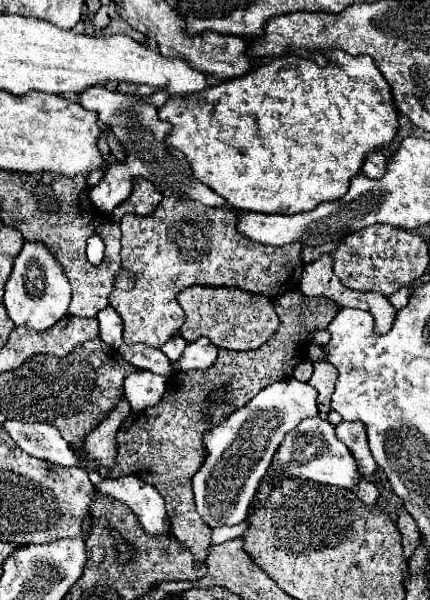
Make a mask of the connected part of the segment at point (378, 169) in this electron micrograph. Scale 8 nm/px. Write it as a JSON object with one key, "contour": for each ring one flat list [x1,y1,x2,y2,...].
{"contour":[[371,151,371,155,363,161,361,171,371,179,379,179,385,171,385,165,387,165,387,157,381,151]]}

